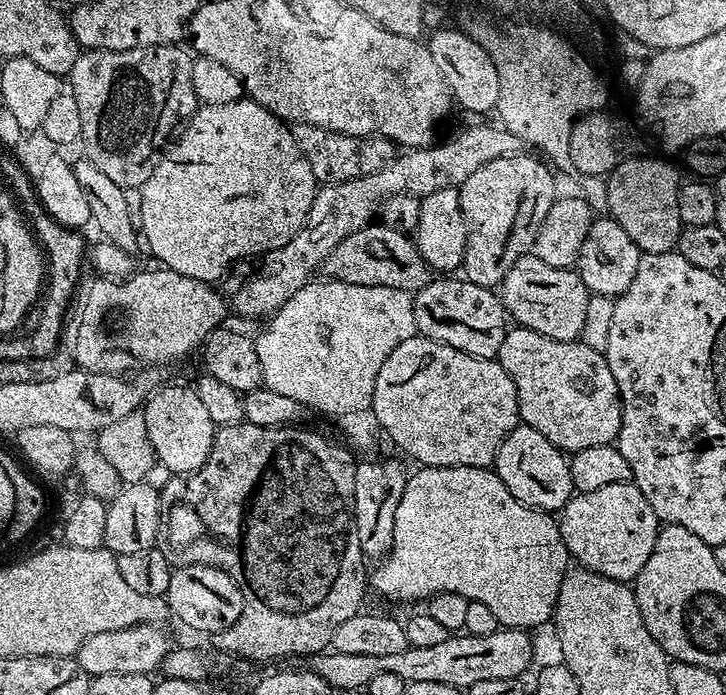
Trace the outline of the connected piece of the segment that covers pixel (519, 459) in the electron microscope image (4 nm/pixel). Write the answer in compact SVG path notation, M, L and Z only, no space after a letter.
M523 422L510 430L497 450L494 471L498 478L502 478L506 490L518 498L518 502L539 508L541 512L559 513L574 495L569 457L558 446L554 446L546 434L538 434L538 430Z

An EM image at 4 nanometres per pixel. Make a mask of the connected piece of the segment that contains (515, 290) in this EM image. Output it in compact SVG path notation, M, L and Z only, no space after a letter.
M529 254L518 258L518 262L514 262L514 266L510 266L504 283L499 285L498 292L503 299L505 313L511 319L513 316L516 319L513 321L519 327L529 328L546 338L554 338L555 340L581 339L584 323L586 322L586 306L590 293L588 287L582 282L579 272L570 268L546 266L546 262L542 262L542 258Z

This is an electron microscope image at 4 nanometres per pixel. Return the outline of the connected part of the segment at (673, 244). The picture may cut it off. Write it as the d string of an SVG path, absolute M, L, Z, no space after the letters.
M629 158L623 160L618 167L607 177L608 186L608 212L613 220L630 234L630 238L641 253L670 252L677 247L682 231L680 215L678 214L678 194L680 193L681 177L676 177L676 172L667 164L667 159L648 160L652 158Z

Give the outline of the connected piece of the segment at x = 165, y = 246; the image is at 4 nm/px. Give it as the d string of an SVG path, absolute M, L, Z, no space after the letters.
M245 98L238 102L226 102L222 106L206 104L197 107L196 111L192 113L190 119L187 121L187 124L183 131L179 133L179 136L181 135L180 141L176 145L173 143L161 155L154 174L150 174L150 178L145 182L143 188L139 189L140 208L138 204L138 228L142 233L143 243L144 240L148 243L149 250L160 259L157 261L163 267L169 268L171 272L182 274L186 278L216 282L216 279L235 260L244 260L247 256L258 255L259 252L261 254L267 254L273 252L275 248L286 246L286 242L290 242L290 238L294 238L294 234L298 234L298 230L306 222L306 214L310 214L310 206L316 197L318 185L314 174L310 170L310 162L306 162L302 150L298 150L298 142L294 142L291 127L285 121L281 120L279 116L266 111L261 104L257 104L251 98Z

